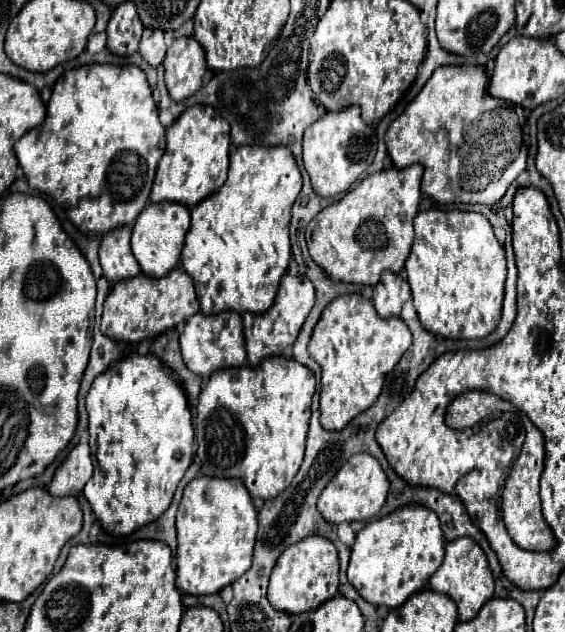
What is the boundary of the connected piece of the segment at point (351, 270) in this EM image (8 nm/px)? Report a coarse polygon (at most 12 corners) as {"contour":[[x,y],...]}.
{"contour":[[423,165],[365,177],[307,239],[335,281],[411,253]]}

